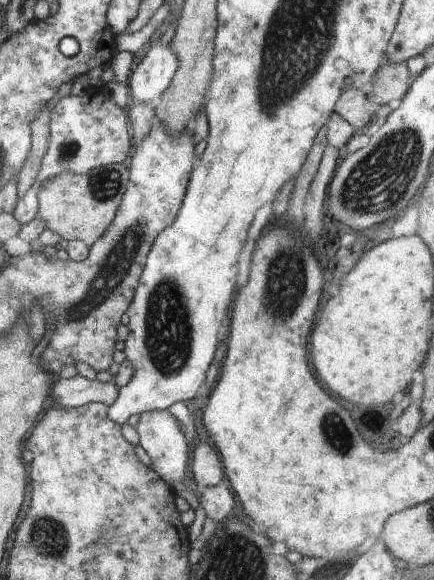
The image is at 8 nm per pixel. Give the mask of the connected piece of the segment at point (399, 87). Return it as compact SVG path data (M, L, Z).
M385 62L377 71L372 92L366 96L369 101L381 106L390 103L392 99L400 101L407 94L411 81L407 62Z

